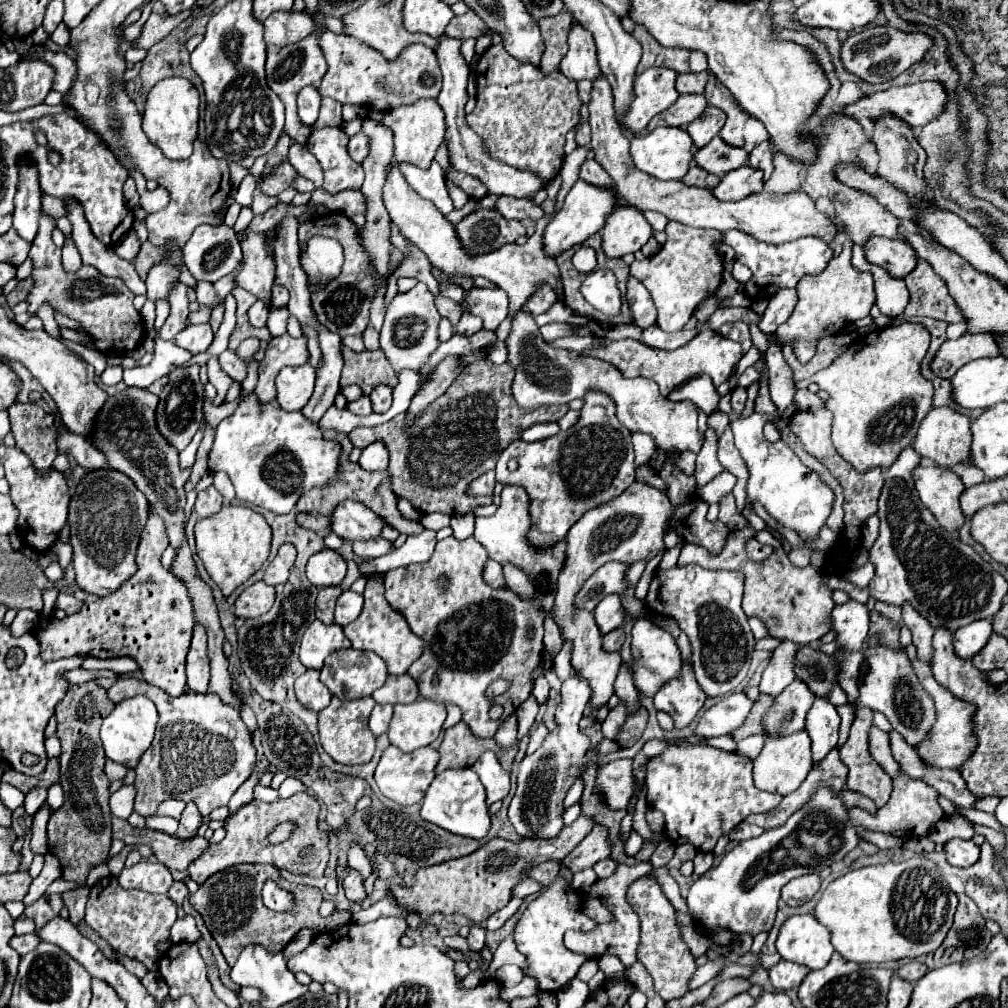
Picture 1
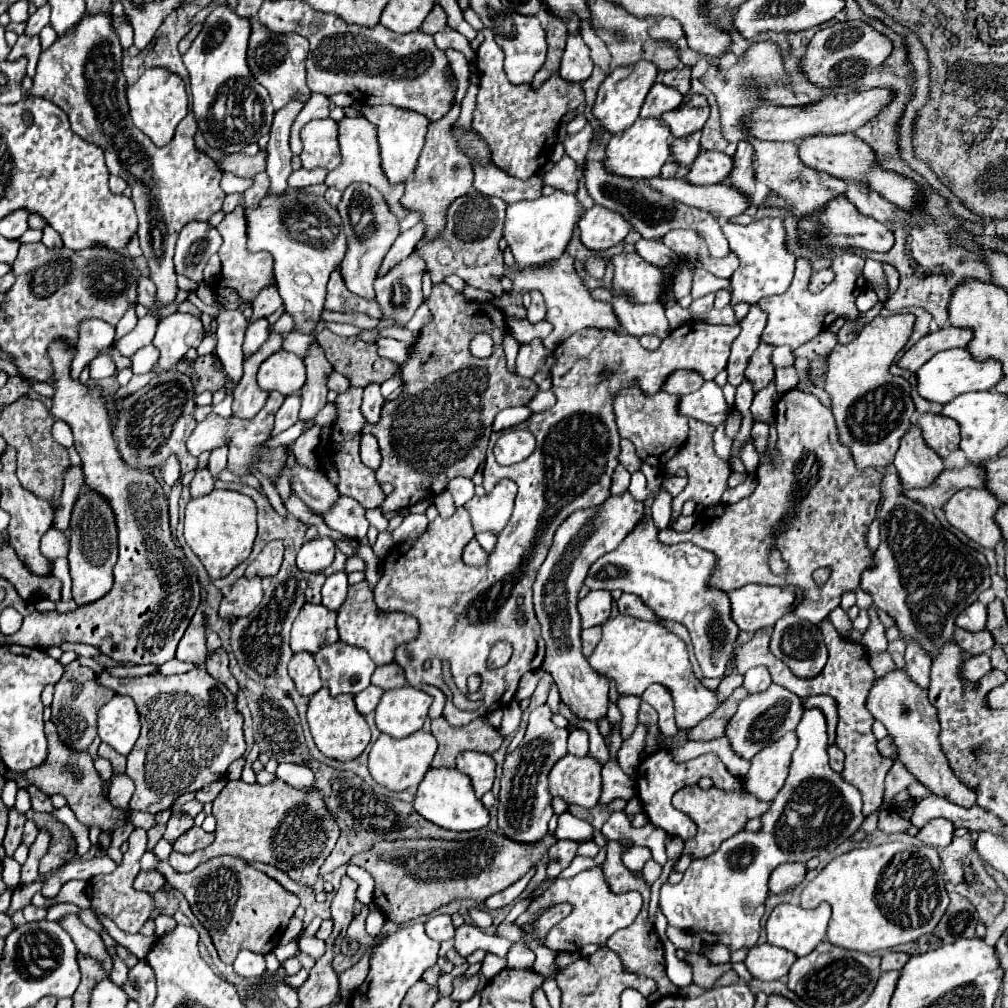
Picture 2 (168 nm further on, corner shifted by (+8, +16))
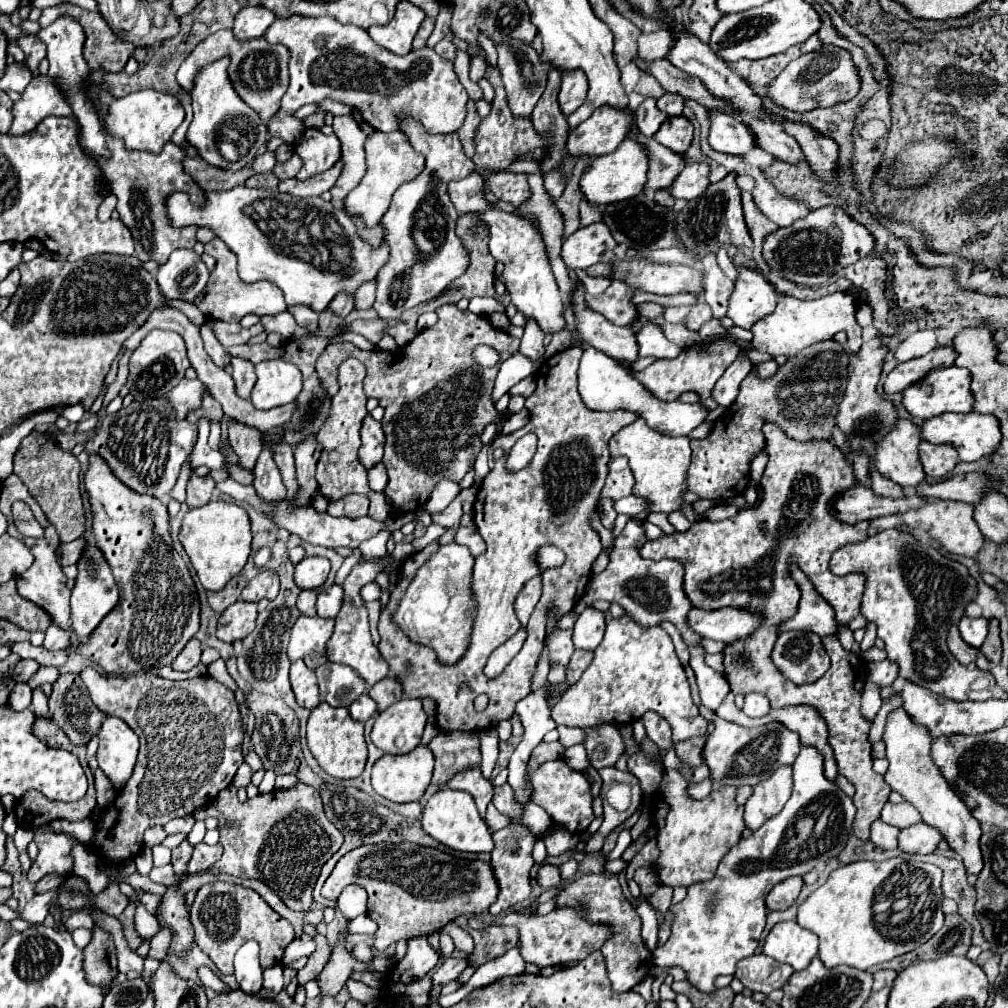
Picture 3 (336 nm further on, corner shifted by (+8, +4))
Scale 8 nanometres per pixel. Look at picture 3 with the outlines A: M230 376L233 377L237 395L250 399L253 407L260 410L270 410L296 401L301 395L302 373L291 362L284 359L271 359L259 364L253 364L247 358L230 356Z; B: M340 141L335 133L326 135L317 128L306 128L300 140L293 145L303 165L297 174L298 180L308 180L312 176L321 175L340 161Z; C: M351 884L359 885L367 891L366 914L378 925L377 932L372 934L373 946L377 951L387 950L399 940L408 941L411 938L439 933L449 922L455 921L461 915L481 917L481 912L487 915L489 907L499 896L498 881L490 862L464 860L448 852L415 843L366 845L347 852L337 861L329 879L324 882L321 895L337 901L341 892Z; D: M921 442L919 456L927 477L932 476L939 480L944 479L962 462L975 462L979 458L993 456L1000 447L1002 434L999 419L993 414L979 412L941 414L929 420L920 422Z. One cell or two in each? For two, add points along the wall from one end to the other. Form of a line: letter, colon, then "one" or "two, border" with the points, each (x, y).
A: two, border (255, 364), (255, 382), (250, 391), (250, 398)
B: one
C: one
D: two, border (922, 439), (932, 443), (949, 442), (956, 449), (960, 460)

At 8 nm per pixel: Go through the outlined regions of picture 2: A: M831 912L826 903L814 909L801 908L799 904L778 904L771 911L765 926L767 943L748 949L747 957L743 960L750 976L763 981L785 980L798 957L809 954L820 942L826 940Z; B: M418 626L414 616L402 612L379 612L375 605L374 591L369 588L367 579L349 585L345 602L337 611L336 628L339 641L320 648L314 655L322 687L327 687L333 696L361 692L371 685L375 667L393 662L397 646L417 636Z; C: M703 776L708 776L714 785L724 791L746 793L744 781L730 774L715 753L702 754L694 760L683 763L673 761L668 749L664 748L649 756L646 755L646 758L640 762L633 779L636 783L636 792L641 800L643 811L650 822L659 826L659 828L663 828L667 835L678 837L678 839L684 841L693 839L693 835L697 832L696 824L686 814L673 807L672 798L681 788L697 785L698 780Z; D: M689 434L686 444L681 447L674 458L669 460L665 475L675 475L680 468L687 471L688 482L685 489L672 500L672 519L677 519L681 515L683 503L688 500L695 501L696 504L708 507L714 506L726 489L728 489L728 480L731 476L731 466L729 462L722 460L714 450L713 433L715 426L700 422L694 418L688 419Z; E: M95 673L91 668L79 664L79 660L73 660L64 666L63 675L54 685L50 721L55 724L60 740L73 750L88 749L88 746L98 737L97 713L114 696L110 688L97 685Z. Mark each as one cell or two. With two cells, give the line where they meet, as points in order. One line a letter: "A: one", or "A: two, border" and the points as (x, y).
A: two, border (767, 943), (784, 947), (797, 957)
B: two, border (339, 641), (364, 649), (375, 666)
C: one
D: one
E: one

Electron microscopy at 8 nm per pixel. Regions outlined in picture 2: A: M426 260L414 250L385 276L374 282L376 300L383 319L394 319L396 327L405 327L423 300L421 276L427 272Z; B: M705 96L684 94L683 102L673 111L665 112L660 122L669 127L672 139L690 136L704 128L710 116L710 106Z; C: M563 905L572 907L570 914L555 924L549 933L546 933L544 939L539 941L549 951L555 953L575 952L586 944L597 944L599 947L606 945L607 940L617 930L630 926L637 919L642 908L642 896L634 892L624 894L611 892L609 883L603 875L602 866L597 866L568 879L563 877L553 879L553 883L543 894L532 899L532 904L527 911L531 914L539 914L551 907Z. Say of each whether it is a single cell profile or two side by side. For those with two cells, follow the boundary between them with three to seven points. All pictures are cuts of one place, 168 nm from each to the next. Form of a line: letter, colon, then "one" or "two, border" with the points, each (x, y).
A: one
B: one
C: one

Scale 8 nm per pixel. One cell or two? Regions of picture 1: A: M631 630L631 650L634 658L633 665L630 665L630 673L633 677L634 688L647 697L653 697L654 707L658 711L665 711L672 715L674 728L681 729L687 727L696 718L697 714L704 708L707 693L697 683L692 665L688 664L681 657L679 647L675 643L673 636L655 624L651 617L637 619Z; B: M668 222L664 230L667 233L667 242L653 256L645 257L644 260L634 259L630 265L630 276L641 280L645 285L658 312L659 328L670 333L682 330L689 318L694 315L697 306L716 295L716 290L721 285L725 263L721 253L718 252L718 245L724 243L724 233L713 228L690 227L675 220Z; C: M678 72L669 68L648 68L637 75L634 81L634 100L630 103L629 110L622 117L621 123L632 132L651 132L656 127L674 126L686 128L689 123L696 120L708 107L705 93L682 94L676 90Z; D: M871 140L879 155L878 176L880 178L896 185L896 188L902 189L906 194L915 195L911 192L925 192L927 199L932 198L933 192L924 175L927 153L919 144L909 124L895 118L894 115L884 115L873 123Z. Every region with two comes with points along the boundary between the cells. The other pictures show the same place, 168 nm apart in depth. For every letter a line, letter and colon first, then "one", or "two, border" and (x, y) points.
A: two, border (684, 661), (681, 664), (679, 674), (669, 679), (653, 697)
B: one
C: two, border (679, 94), (668, 108), (660, 111), (645, 126), (646, 130)
D: one

